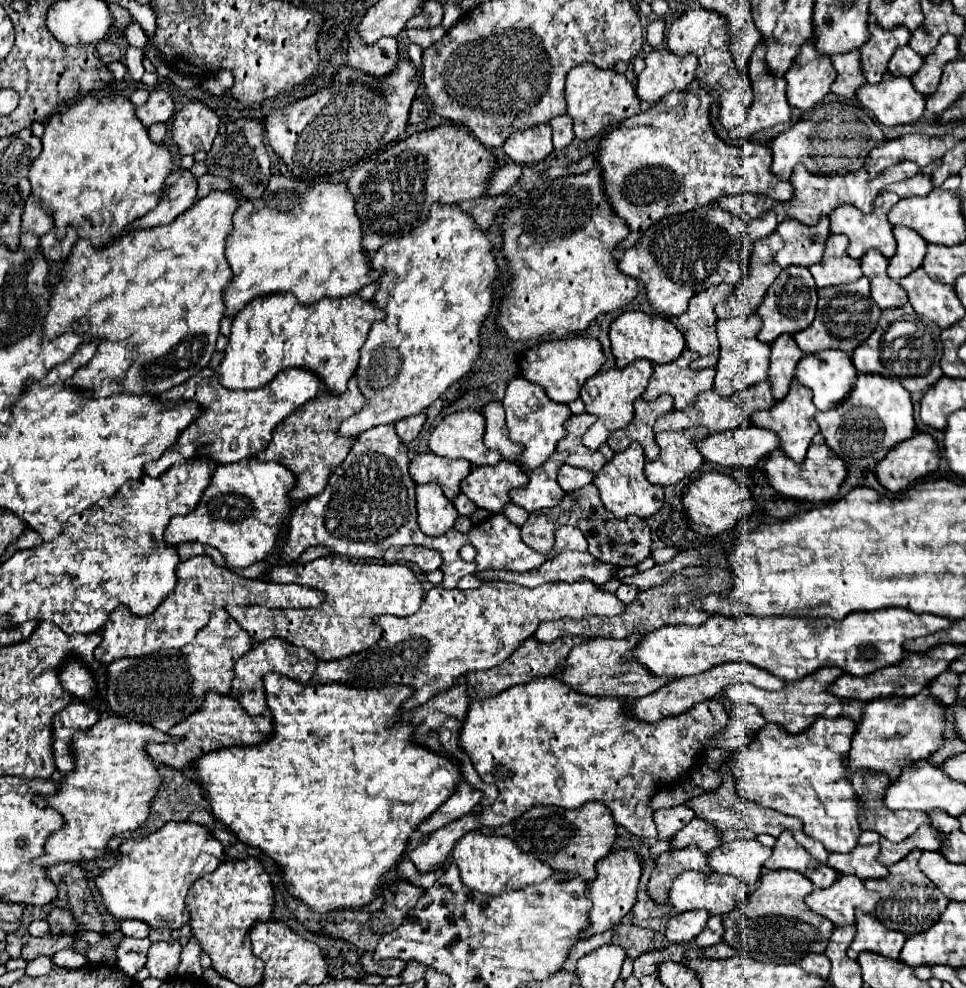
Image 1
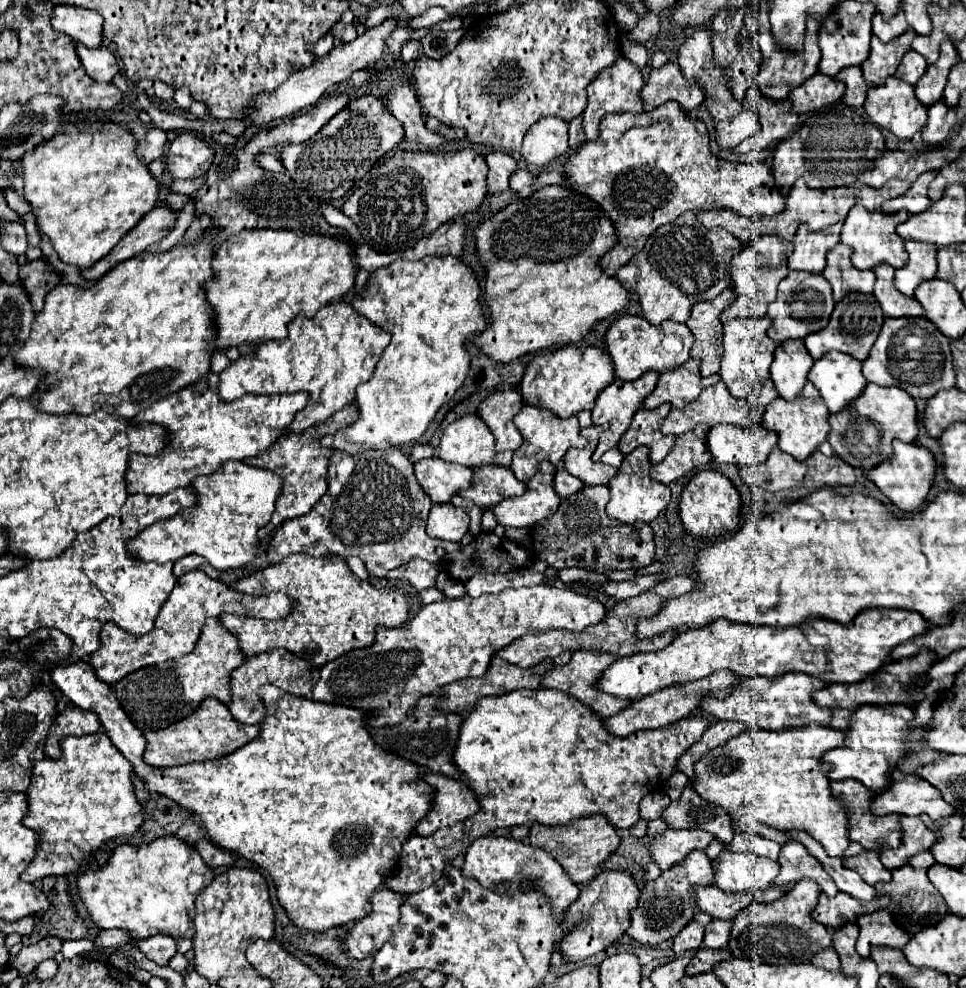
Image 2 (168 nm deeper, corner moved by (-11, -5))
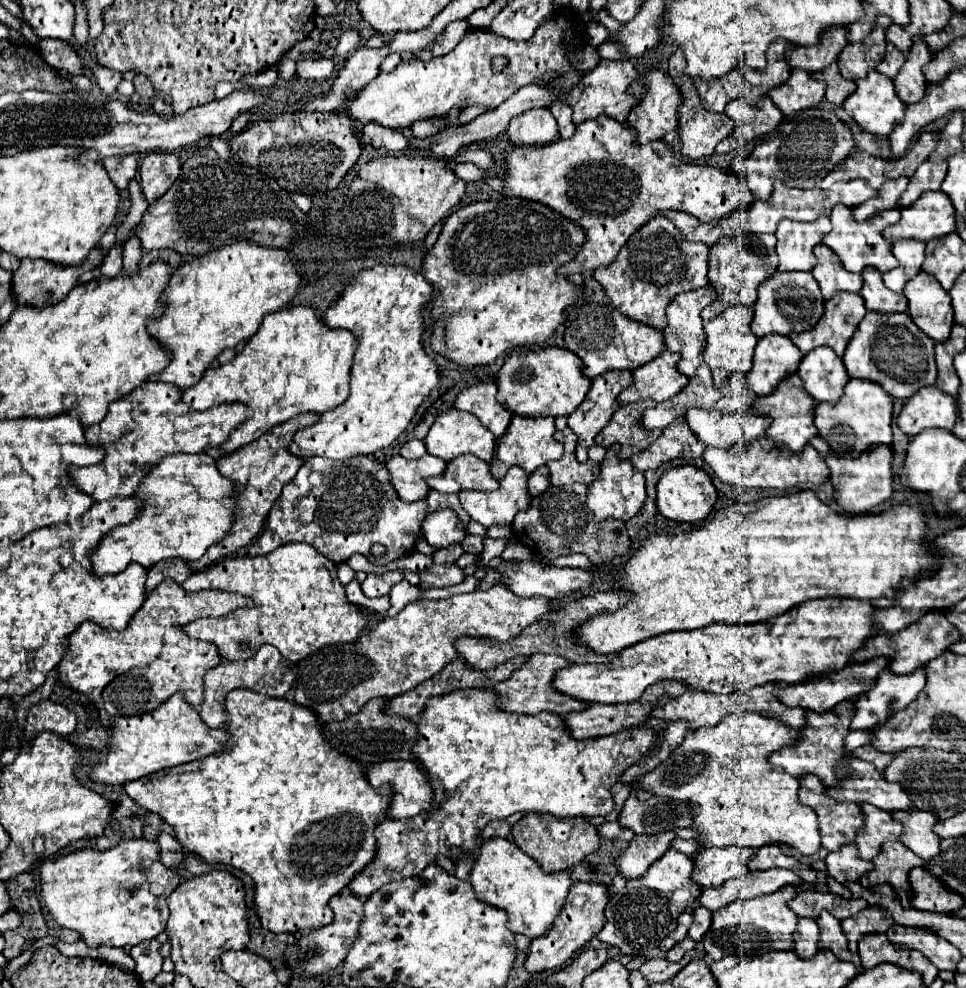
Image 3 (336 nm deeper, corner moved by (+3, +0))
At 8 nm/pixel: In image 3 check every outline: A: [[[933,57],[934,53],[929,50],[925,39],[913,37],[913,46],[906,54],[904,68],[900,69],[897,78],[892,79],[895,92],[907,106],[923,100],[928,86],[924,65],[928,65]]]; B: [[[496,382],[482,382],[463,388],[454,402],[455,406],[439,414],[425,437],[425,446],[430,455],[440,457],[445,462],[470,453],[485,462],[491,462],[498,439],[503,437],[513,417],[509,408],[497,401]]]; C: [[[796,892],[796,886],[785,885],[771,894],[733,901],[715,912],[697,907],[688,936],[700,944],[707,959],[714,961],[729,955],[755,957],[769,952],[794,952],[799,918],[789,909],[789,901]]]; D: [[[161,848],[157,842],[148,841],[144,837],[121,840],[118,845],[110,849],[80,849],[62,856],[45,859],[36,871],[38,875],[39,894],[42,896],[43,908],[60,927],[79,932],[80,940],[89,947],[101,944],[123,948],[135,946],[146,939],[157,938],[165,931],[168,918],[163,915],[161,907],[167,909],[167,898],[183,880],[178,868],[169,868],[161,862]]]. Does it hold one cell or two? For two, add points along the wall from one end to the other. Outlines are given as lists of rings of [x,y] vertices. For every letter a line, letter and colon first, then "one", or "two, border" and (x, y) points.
A: one
B: two, border (453, 406), (470, 412), (497, 440)
C: two, border (712, 912), (711, 924), (701, 938), (700, 944)
D: one

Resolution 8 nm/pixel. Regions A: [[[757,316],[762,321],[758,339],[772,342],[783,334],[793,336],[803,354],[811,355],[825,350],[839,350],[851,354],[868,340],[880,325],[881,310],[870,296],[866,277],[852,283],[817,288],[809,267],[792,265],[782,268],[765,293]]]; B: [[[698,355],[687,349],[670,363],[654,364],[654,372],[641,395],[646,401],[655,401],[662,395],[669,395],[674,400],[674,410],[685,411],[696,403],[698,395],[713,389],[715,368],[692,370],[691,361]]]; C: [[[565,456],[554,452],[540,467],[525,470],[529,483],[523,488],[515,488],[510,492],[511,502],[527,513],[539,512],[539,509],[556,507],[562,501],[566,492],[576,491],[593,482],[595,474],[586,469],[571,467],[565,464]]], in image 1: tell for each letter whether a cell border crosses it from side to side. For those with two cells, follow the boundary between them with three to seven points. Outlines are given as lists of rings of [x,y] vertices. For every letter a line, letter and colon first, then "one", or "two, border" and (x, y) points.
A: two, border (817, 288), (814, 319), (806, 328), (802, 328), (792, 335)
B: one
C: two, border (564, 463), (557, 471), (556, 480), (567, 491)

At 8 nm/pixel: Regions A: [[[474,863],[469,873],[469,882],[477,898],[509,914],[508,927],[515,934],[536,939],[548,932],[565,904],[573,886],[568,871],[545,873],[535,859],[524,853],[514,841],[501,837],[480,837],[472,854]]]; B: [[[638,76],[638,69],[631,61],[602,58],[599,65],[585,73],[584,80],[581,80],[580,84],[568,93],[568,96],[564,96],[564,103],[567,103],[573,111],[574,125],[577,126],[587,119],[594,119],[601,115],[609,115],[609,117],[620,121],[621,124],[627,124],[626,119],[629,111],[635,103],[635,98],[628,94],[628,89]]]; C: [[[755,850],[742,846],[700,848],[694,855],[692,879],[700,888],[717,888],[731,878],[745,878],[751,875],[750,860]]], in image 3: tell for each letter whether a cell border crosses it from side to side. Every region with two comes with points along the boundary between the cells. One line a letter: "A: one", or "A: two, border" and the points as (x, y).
A: one
B: one
C: one

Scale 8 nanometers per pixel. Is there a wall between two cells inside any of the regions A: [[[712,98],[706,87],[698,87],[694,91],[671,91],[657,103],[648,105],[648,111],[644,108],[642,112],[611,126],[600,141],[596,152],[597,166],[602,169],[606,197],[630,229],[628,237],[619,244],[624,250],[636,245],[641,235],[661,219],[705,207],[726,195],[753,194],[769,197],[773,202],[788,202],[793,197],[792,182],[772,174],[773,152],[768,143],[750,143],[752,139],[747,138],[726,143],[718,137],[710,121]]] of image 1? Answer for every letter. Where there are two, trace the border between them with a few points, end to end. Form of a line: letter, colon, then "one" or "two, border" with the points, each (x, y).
A: one

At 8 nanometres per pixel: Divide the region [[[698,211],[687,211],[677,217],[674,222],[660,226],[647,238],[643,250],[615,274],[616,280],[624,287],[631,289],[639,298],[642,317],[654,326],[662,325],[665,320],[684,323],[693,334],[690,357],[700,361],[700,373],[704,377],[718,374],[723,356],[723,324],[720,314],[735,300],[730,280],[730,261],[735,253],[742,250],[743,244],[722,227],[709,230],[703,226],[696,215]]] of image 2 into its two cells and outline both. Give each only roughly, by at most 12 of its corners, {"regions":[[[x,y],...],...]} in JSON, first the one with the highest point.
{"regions":[[[687,211],[615,274],[654,326],[731,287],[743,244]],[[732,287],[698,302],[684,324],[690,357],[704,377],[718,374],[723,356],[720,314],[735,300]]]}

